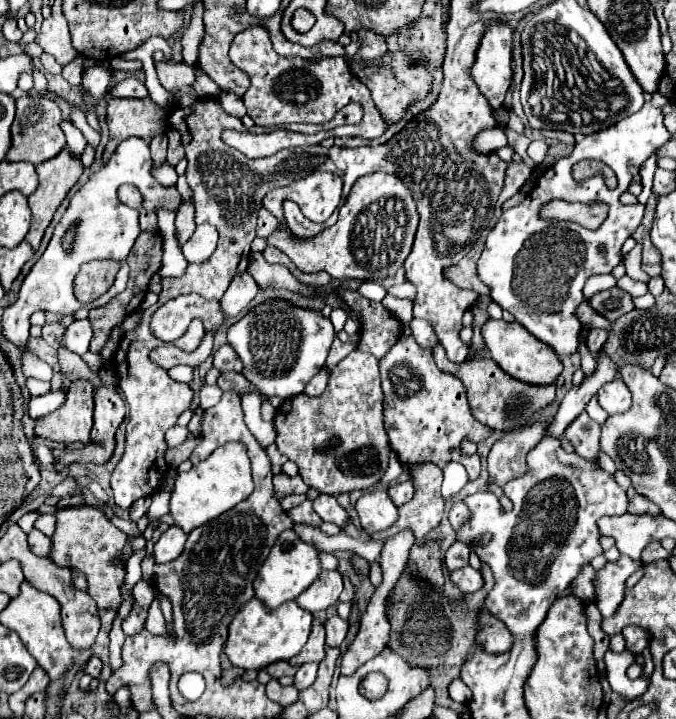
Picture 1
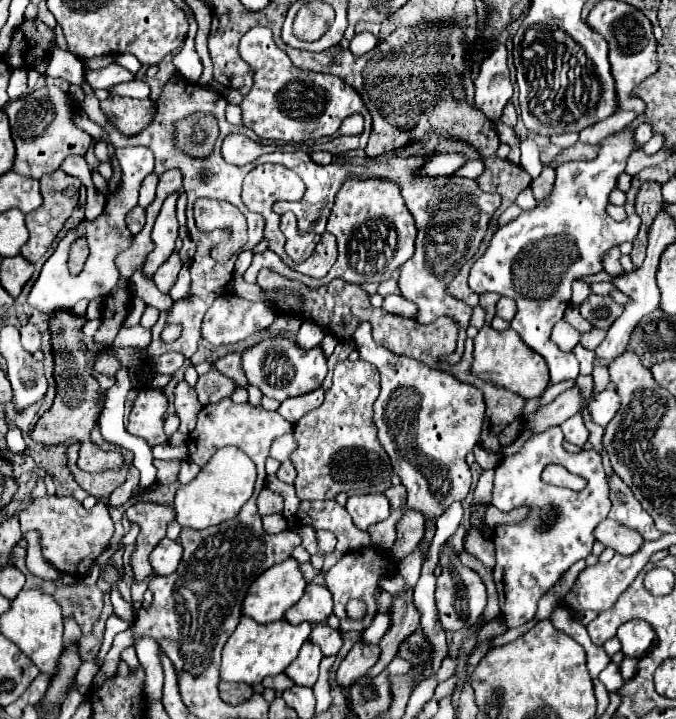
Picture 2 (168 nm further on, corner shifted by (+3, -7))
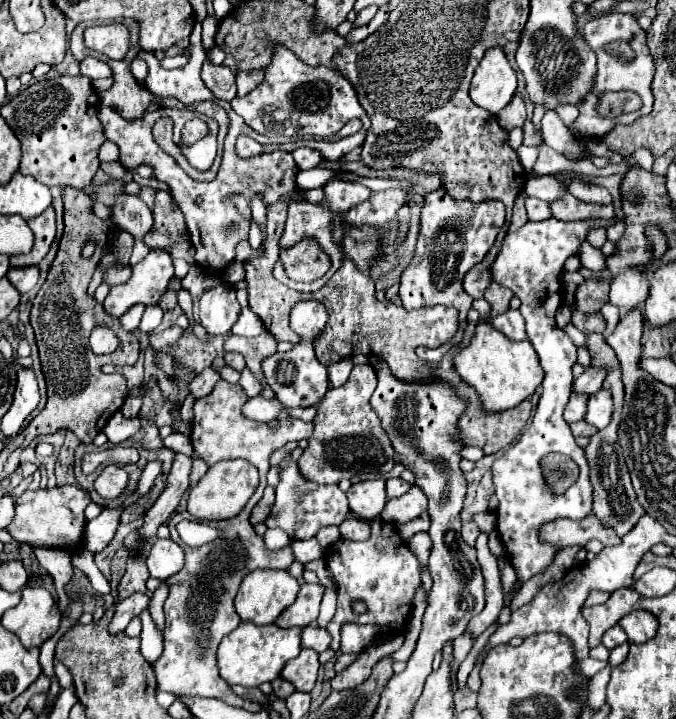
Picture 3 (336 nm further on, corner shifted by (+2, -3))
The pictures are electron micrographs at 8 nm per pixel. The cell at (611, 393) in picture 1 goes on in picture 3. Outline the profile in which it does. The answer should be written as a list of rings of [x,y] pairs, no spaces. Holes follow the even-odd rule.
[[[602,388],[588,398],[588,412],[584,420],[602,430],[610,424],[610,418],[612,418],[612,396],[608,390]]]

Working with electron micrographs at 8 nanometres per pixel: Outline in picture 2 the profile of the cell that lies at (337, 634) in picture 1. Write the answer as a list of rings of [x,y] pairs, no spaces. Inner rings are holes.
[[[315,624],[313,630],[311,630],[311,634],[309,634],[309,642],[317,644],[325,656],[337,654],[339,648],[341,648],[341,644],[343,644],[339,630],[329,628],[327,624]]]

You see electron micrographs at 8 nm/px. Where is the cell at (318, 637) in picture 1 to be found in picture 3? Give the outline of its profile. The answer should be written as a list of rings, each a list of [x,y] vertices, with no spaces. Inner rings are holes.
[[[302,650],[294,660],[290,660],[284,670],[280,672],[282,678],[292,682],[298,690],[310,692],[314,688],[314,682],[318,678],[318,652],[314,650]]]

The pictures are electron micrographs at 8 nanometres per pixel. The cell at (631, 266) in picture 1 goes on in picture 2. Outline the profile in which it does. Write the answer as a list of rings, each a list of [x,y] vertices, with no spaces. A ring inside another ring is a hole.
[[[611,248],[609,252],[605,252],[603,264],[605,264],[605,272],[607,272],[607,274],[611,274],[611,276],[623,274],[623,268],[621,268],[621,264],[619,264],[619,256],[621,256],[619,248]]]

